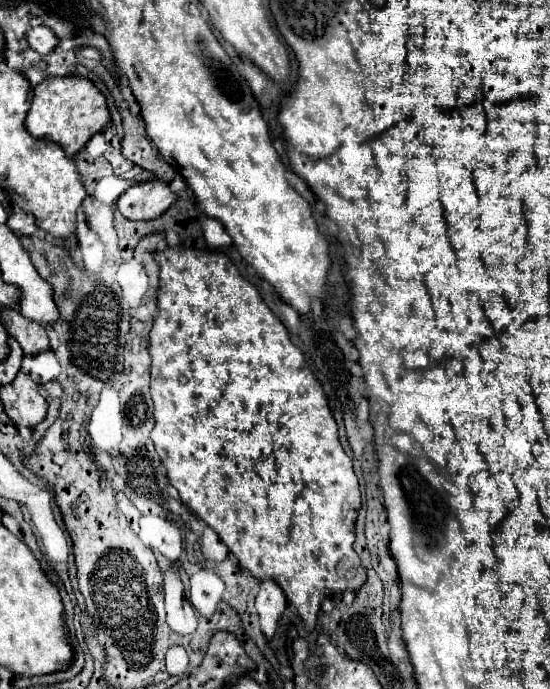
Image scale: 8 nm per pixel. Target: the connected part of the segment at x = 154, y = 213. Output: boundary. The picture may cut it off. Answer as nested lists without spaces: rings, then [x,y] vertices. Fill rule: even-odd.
[[[151,180],[133,184],[125,194],[121,194],[117,210],[129,220],[155,220],[175,202],[175,198],[177,196],[169,190],[169,184]]]

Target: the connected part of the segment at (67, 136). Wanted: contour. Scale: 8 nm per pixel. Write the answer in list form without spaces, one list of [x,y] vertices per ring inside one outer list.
[[[65,76],[65,78],[45,78],[35,86],[35,96],[25,118],[25,128],[35,138],[45,138],[59,144],[67,156],[75,156],[95,132],[105,130],[111,124],[111,114],[107,110],[105,96],[89,78]]]

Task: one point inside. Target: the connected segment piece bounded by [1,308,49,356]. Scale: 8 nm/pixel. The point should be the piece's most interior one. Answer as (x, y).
(33, 338)

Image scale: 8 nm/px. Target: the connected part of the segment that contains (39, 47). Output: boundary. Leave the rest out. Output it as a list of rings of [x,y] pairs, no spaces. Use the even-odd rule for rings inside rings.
[[[37,26],[37,28],[31,28],[27,32],[27,42],[33,50],[37,50],[39,54],[49,54],[53,52],[57,46],[59,46],[59,38],[53,34],[51,28],[47,26]]]

